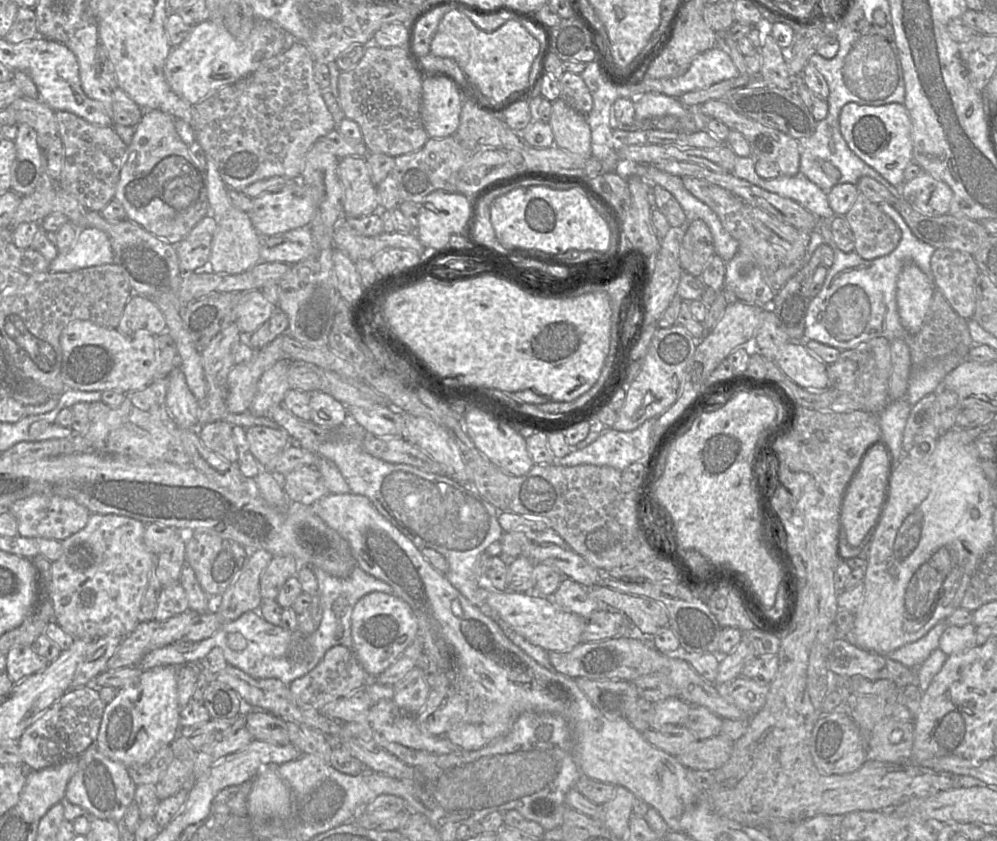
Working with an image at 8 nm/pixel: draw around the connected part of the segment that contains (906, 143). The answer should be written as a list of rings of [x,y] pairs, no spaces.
[[[845,104],[839,115],[840,132],[849,148],[891,185],[904,183],[904,171],[913,162],[912,127],[903,104],[879,106]]]

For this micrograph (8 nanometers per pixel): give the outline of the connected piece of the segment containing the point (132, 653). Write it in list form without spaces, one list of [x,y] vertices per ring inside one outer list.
[[[189,608],[164,621],[140,621],[135,630],[123,638],[106,669],[137,666],[149,652],[183,639],[198,615]]]

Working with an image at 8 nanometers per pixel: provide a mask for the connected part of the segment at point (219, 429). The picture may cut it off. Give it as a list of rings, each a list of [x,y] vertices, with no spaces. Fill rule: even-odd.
[[[216,421],[198,427],[198,434],[203,444],[220,457],[237,463],[238,452],[230,423]]]

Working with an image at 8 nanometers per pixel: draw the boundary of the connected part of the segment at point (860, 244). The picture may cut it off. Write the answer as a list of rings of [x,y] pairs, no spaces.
[[[861,193],[844,218],[854,236],[854,252],[865,260],[892,253],[901,240],[901,230],[895,222]]]

